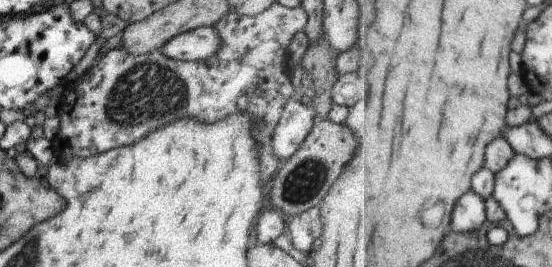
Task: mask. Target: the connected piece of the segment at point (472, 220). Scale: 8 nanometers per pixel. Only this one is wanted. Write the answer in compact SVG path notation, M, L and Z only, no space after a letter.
M468 192L468 196L460 200L460 208L456 208L454 230L456 232L476 232L486 224L486 220L489 220L487 199L477 192Z

